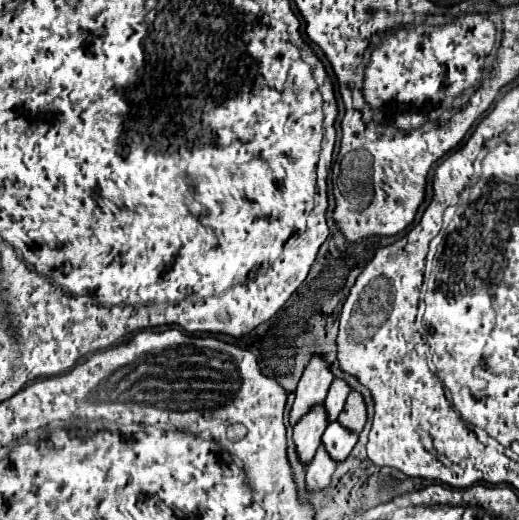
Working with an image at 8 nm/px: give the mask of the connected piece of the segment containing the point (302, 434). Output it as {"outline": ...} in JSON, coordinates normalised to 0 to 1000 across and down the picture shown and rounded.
{"outline":[[[609,781],[609,788],[593,788],[578,812],[566,819],[566,850],[582,892],[593,892],[617,858],[617,842],[632,819],[632,796],[624,796],[624,781]]]}

